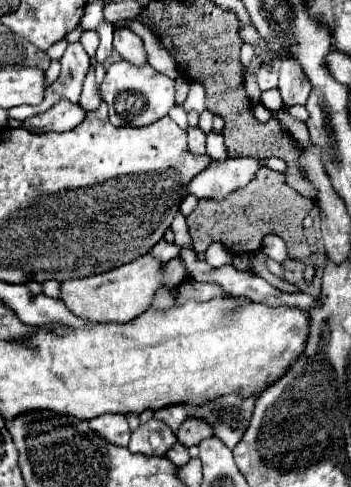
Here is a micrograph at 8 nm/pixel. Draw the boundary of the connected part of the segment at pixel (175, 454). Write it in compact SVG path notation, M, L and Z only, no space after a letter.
M174 443L174 447L170 447L170 451L166 453L166 457L174 463L174 465L184 465L184 463L188 463L190 461L190 455L188 455L188 449L182 445L182 443Z

